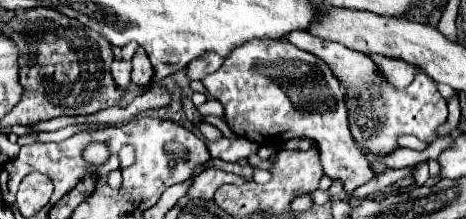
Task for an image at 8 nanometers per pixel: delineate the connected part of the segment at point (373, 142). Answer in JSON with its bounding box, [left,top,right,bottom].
[288,32,448,154]

